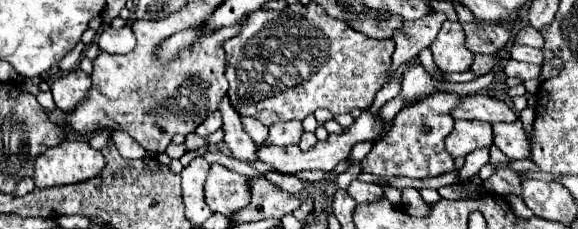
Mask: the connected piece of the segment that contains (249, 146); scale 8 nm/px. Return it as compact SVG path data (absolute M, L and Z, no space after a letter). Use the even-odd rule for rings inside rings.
M224 97L224 101L220 103L220 113L224 119L224 141L228 145L228 149L232 151L232 157L236 157L238 161L258 161L258 145L244 133L242 123L240 123L240 115L234 111L234 107L230 105L228 97Z

